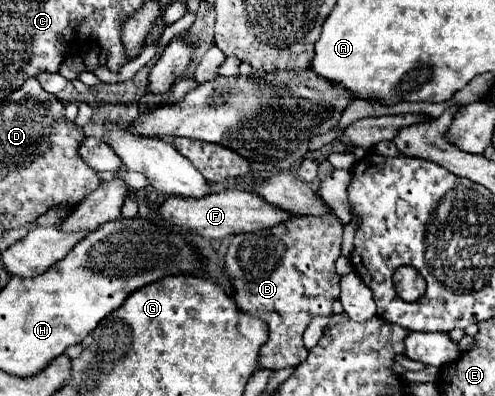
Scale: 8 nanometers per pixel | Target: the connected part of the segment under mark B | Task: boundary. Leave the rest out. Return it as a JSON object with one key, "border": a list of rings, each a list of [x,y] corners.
{"border":[[[330,213],[323,217],[293,216],[285,223],[263,229],[261,237],[249,237],[249,233],[233,237],[225,267],[235,287],[235,303],[241,311],[269,325],[269,341],[259,351],[257,369],[297,367],[305,361],[303,331],[313,317],[331,317],[331,303],[339,297],[335,261],[341,255],[343,229],[343,223]]]}

